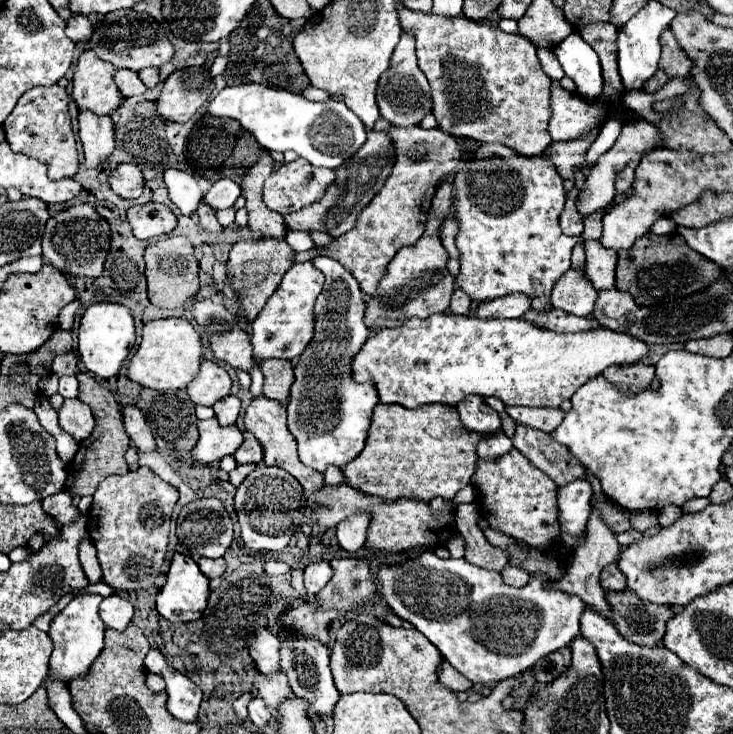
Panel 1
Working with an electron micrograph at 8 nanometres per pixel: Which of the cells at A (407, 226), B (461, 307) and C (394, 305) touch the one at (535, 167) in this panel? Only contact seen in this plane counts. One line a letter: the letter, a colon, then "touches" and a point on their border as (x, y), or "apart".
A: touches (456, 167)
B: touches (465, 293)
C: touches (453, 194)

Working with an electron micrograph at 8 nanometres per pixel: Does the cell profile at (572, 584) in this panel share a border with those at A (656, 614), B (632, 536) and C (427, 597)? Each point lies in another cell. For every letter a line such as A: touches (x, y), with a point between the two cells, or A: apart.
A: touches (608, 604)
B: touches (617, 541)
C: touches (569, 593)

